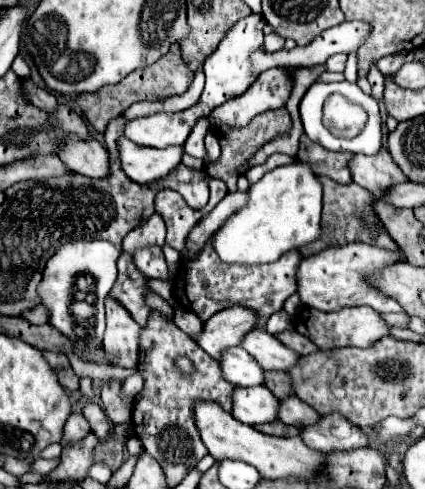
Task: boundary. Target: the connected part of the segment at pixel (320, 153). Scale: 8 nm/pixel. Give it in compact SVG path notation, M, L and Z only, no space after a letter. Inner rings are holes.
M307 135L301 137L301 145L299 145L299 161L311 163L313 171L317 175L325 175L335 179L337 183L351 183L351 171L349 171L349 161L351 161L353 153L333 153L323 149L321 145L315 145Z

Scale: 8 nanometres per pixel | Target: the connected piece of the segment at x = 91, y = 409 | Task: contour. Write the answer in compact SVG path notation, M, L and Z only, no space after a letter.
M88 403L83 409L83 414L88 420L91 431L94 432L98 438L107 437L110 433L109 430L112 428L112 424L108 423L106 415L103 410L98 407L95 407L96 404Z

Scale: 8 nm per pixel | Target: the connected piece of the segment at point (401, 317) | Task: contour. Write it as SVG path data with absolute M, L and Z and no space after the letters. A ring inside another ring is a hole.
M387 313L387 315L383 315L383 319L387 323L391 323L393 327L399 327L399 329L407 329L407 323L409 323L407 313Z

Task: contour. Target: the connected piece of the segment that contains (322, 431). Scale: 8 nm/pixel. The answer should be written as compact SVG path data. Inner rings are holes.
M331 413L323 417L317 425L305 427L301 431L301 439L315 451L331 453L331 451L351 451L359 447L367 447L367 433L359 427L351 425L343 415Z

